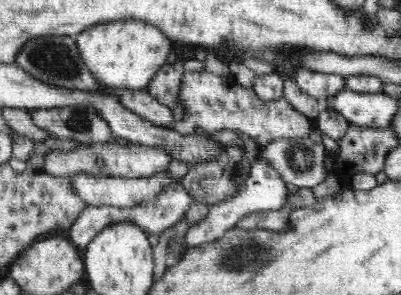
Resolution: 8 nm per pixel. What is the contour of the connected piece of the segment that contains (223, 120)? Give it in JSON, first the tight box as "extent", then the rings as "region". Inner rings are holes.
{"extent":[170,70,311,148],"region":[[[205,70],[204,72],[185,71],[179,96],[186,114],[181,121],[170,126],[170,129],[181,134],[192,134],[195,128],[201,128],[207,132],[227,129],[244,132],[247,136],[251,136],[261,148],[267,146],[271,140],[303,138],[311,134],[310,119],[295,110],[287,99],[264,102],[255,95],[252,89],[239,87],[231,76],[222,78]]]}

